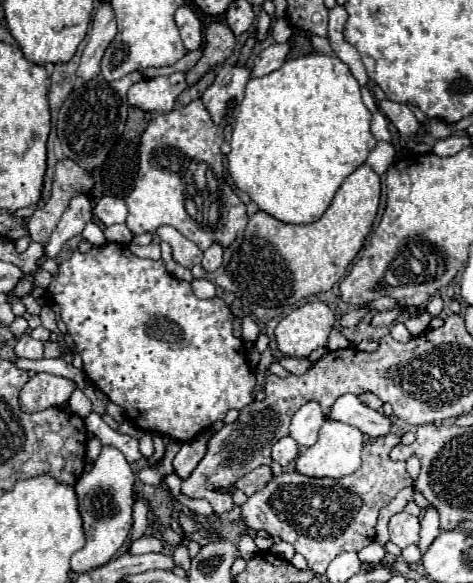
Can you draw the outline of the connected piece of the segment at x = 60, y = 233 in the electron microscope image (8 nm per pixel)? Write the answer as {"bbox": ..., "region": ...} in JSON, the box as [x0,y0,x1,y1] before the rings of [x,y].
{"bbox":[37,194,93,270],"region":[[[85,194],[75,196],[75,198],[71,200],[67,212],[61,216],[57,228],[53,230],[49,242],[45,244],[45,254],[37,260],[37,268],[41,270],[41,264],[43,264],[47,258],[55,258],[55,256],[59,254],[61,246],[63,246],[69,238],[81,234],[83,228],[85,228],[85,224],[91,222],[91,220],[93,220],[93,216],[91,216],[91,202],[89,202],[89,198],[87,198]]]}

